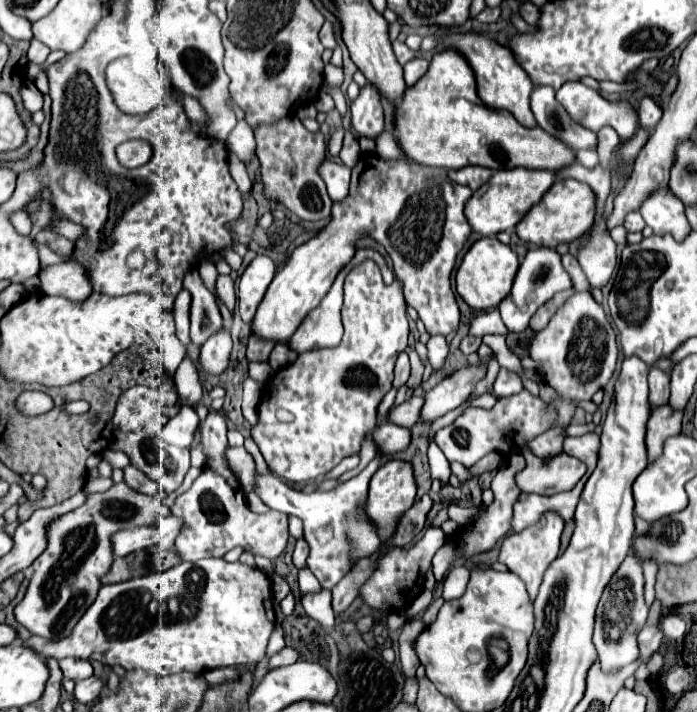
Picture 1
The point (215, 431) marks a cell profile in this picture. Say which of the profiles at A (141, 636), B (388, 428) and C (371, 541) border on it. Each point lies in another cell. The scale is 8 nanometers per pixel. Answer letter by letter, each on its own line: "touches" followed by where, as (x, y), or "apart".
A: touches (210, 557)
B: apart
C: touches (280, 511)

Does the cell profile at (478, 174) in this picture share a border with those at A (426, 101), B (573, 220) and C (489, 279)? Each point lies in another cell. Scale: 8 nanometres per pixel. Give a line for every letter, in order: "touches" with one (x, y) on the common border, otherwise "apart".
A: touches (471, 164)
B: apart
C: apart

